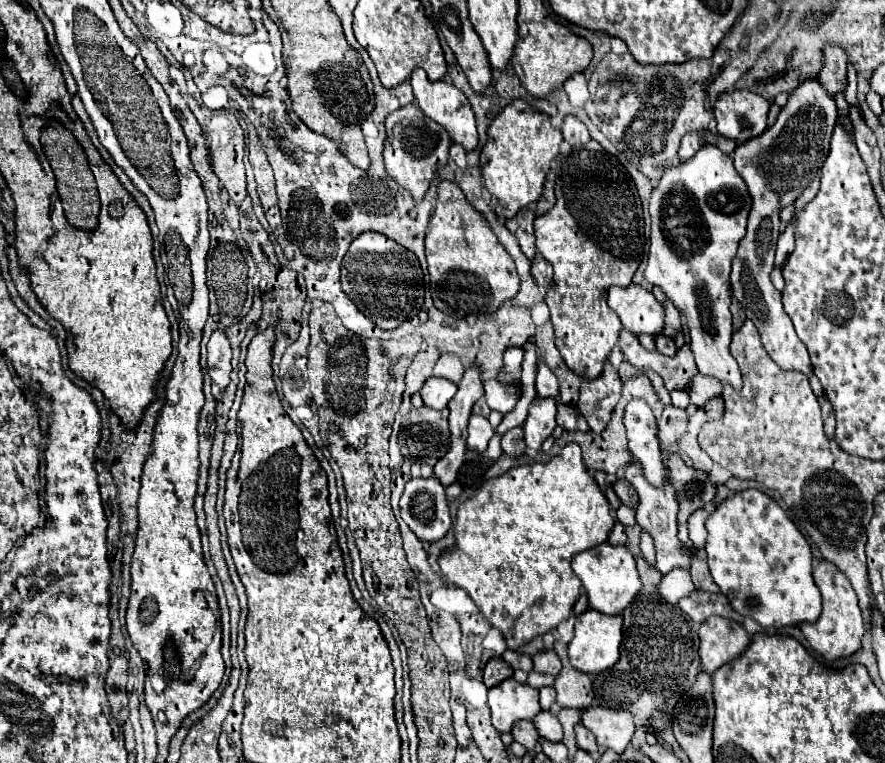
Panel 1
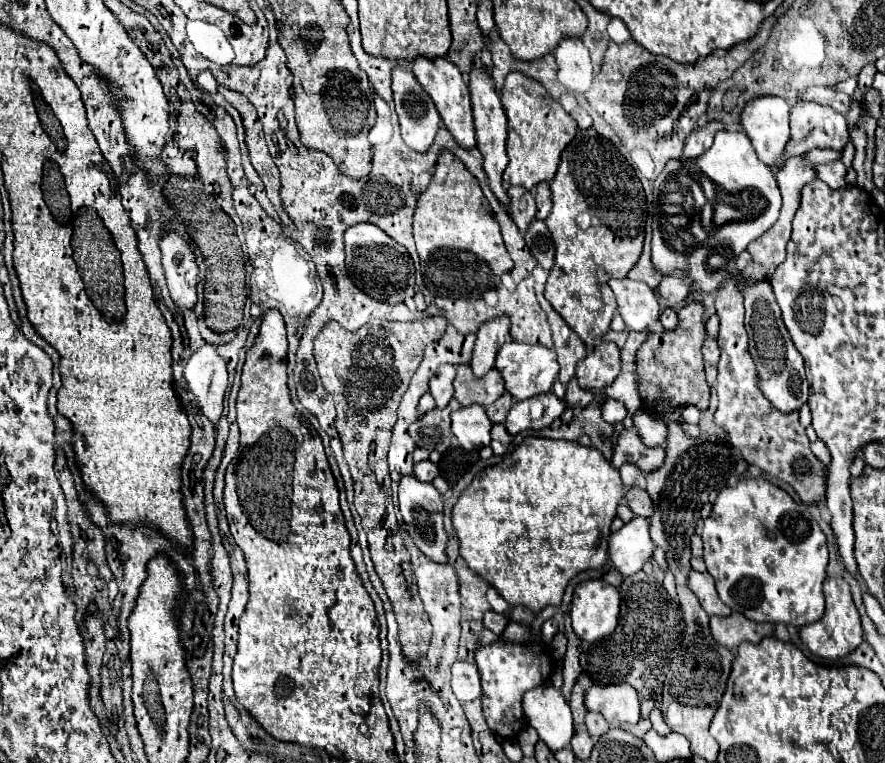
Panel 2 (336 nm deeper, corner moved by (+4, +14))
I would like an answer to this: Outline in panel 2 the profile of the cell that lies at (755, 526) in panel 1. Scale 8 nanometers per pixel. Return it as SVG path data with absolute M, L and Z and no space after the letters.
M743 479L737 487L725 487L717 495L711 515L705 519L703 529L705 565L715 579L719 599L731 611L743 613L751 621L771 621L803 627L823 617L823 581L829 563L827 539L817 521L809 515L803 503L797 503L787 491L765 479Z

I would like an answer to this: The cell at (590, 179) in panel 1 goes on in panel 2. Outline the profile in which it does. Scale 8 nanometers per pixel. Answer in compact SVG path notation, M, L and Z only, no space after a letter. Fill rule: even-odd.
M593 127L577 131L575 139L563 151L561 165L549 187L553 209L545 223L555 243L555 265L549 271L545 297L583 339L587 349L591 349L593 341L609 331L617 309L607 281L627 277L641 255L647 199L627 159L609 139L593 131ZM579 219L583 223L587 221L585 229L579 227Z

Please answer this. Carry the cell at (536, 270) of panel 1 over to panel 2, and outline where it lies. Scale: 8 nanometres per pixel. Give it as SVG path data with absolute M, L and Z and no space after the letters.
M533 221L531 227L525 233L525 243L531 249L531 253L535 255L535 259L539 261L539 265L549 271L553 267L553 257L555 257L555 245L553 245L553 237L547 229L547 225L543 221Z

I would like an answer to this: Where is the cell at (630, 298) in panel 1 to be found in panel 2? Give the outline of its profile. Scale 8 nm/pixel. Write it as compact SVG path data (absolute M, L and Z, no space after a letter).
M611 279L609 287L613 289L619 315L623 317L625 325L633 331L645 331L651 323L655 323L661 315L661 307L657 301L655 291L641 281L633 279Z

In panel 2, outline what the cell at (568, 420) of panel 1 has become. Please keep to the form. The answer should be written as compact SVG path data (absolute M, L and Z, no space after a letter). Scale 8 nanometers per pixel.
M573 377L573 379L567 383L565 403L567 403L571 409L585 409L591 401L593 401L593 391L579 387L577 379Z

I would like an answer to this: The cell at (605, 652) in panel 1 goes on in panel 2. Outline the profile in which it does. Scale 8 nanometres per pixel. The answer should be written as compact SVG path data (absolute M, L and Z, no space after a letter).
M587 579L575 587L571 603L573 631L583 641L597 641L615 631L621 593L603 579Z

